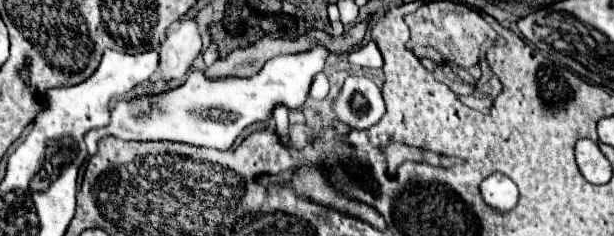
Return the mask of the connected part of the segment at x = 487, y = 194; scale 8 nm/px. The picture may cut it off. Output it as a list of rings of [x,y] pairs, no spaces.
[[[502,173],[490,175],[482,185],[480,185],[482,199],[486,201],[488,207],[492,207],[496,213],[508,213],[512,207],[518,203],[518,189]]]

